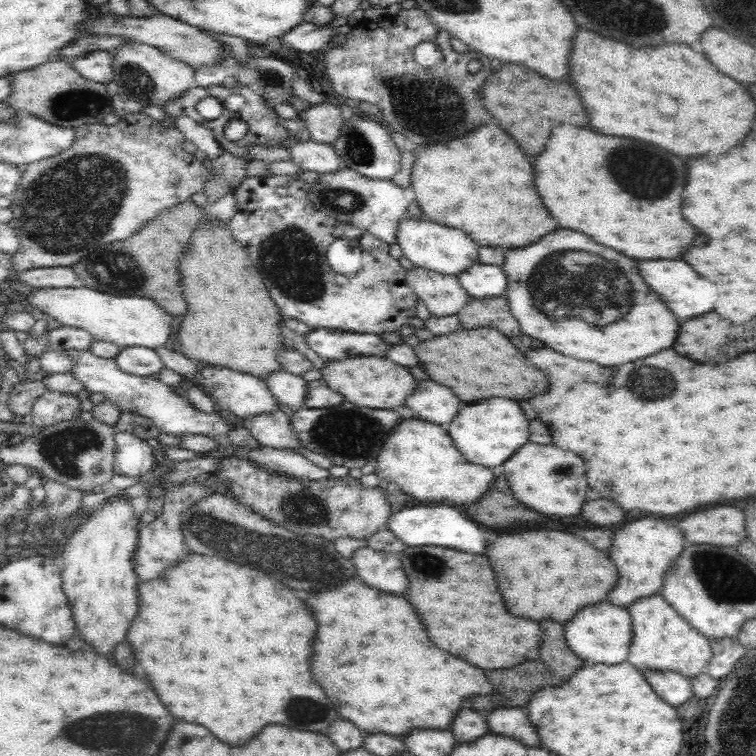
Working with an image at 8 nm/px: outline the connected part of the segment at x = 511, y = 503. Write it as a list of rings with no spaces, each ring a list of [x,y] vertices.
[[[501,466],[493,468],[493,481],[484,494],[466,508],[466,516],[484,526],[518,526],[522,522],[534,522],[540,514],[530,512],[524,504],[514,500],[510,487],[504,478]]]

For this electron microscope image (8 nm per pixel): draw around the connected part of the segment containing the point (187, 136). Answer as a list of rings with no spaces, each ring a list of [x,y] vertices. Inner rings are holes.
[[[172,117],[176,119],[176,126],[183,134],[183,140],[192,142],[196,148],[206,153],[207,160],[214,161],[223,154],[224,148],[216,140],[213,131],[204,124],[198,124],[190,117]]]

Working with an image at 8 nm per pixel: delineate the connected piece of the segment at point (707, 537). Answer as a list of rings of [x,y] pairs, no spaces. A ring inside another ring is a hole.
[[[718,506],[690,514],[684,520],[680,520],[676,528],[682,531],[686,545],[711,544],[735,547],[742,538],[746,538],[746,523],[742,510],[732,506]]]

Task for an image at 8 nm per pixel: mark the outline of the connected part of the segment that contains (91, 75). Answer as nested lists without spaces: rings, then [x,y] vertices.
[[[96,50],[69,62],[84,79],[106,85],[112,81],[112,54]]]

